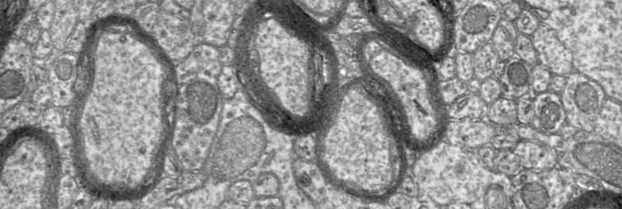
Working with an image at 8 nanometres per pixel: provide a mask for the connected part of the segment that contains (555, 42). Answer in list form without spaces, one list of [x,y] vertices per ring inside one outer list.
[[[539,24],[530,37],[537,52],[538,63],[547,68],[552,75],[566,77],[574,71],[571,52],[551,28]]]

